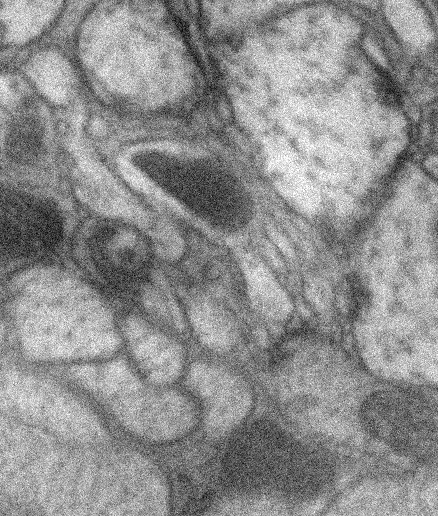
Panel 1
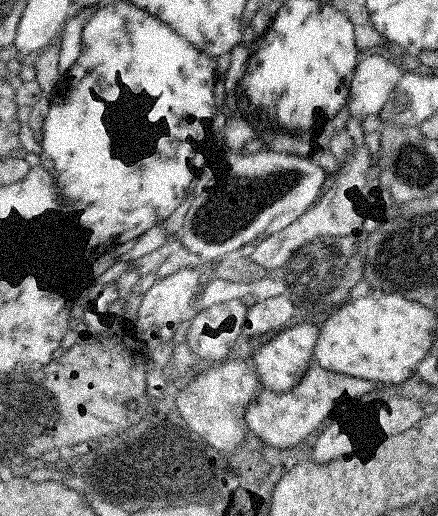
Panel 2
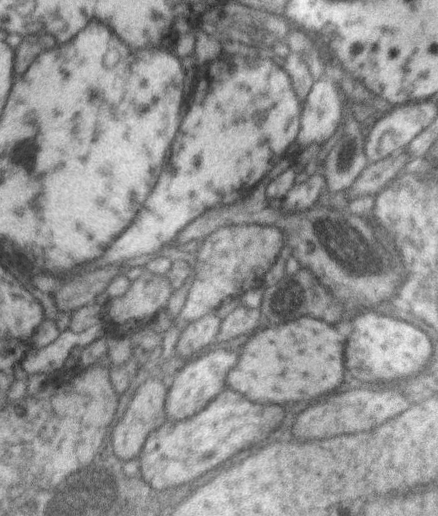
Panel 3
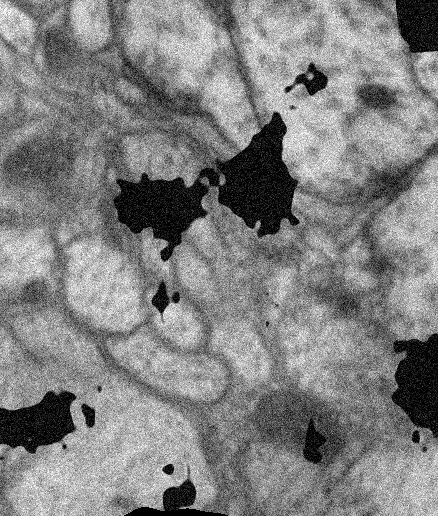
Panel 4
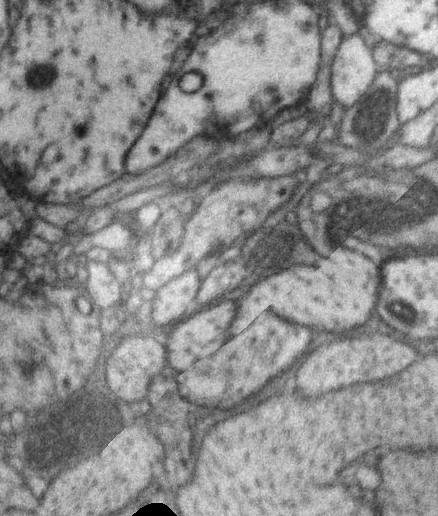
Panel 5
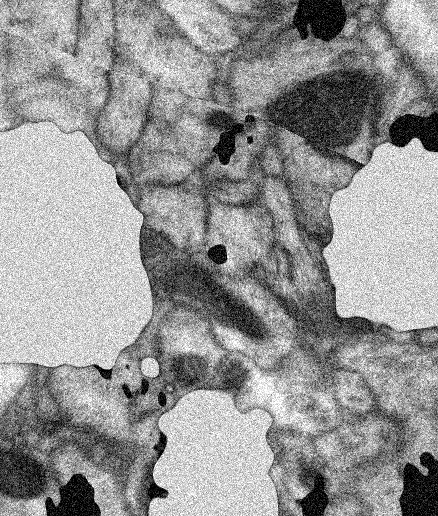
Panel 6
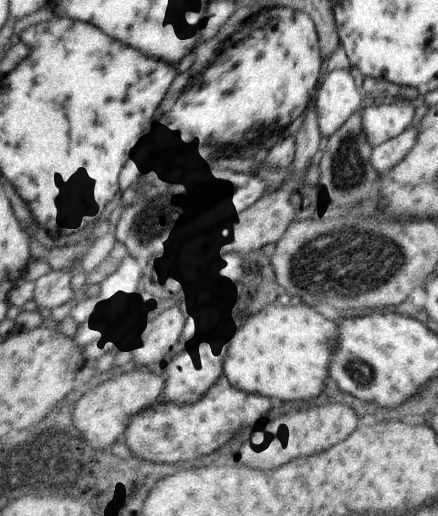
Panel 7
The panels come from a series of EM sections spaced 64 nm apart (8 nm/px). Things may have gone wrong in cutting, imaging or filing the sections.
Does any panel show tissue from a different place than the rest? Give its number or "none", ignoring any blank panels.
6

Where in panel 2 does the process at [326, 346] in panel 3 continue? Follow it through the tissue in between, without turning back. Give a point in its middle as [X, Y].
[383, 341]

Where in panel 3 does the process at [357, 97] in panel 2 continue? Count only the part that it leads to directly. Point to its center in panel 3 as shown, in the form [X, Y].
[320, 113]

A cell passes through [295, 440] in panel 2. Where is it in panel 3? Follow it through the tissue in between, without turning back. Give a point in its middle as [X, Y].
[172, 456]

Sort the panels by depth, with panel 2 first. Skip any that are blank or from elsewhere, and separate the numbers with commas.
2, 1, 7, 5, 4, 3

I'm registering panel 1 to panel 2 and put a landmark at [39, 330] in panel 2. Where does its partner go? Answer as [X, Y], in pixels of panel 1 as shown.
[374, 340]

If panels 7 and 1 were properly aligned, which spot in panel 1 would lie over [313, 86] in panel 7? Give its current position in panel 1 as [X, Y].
[81, 63]

